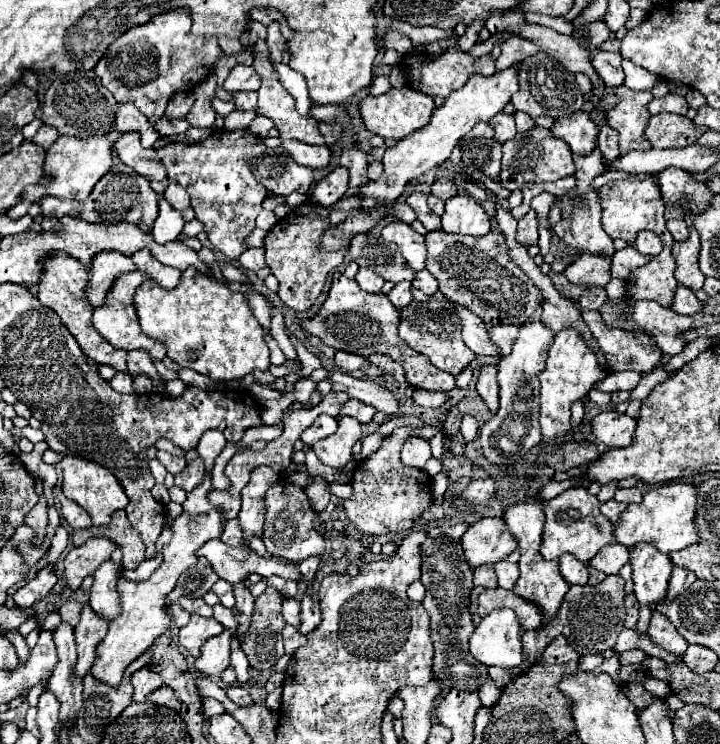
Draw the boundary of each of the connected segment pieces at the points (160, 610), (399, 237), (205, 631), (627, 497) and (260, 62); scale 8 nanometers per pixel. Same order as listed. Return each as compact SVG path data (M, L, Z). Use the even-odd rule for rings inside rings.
M204 478L204 482L188 492L188 500L182 504L184 506L184 514L178 516L174 522L172 522L172 530L174 530L174 536L172 540L164 546L162 554L164 554L164 562L158 566L158 570L144 582L132 582L132 580L126 580L126 578L120 578L118 582L118 594L120 594L120 618L114 618L112 622L108 622L108 634L106 638L96 646L96 660L90 668L90 674L98 680L98 682L104 682L108 686L120 686L122 678L124 678L124 670L140 656L144 654L150 644L154 642L156 636L162 636L172 620L170 616L166 614L166 606L164 606L164 596L168 592L172 592L178 576L196 564L196 550L212 540L212 538L220 538L222 534L222 518L220 518L220 510L214 508L206 494L210 492L212 484L210 484L210 478Z
M394 220L390 224L386 224L382 228L382 238L388 240L388 242L394 242L404 260L408 262L408 266L416 272L424 270L424 262L426 262L426 240L422 234L414 232L408 224L400 222L400 220Z
M192 614L190 622L180 630L178 640L196 658L200 654L200 646L220 632L224 632L224 626L218 624L214 618L202 618L198 614Z
M620 488L620 490L616 490L614 498L618 502L624 502L624 504L642 502L642 492L640 492L640 488Z
M258 40L256 46L252 48L252 54L254 54L254 64L252 64L252 68L256 70L256 74L258 74L260 80L262 80L262 84L260 84L260 88L258 88L258 114L268 116L268 118L274 122L276 130L280 132L280 140L282 140L282 142L294 138L294 140L300 140L300 142L306 142L306 144L324 144L324 138L322 138L322 134L320 134L320 130L318 130L318 120L300 116L298 110L296 110L294 98L292 98L290 92L280 84L280 78L278 78L274 66L272 66L272 62L268 60L266 42L264 42L264 40Z

